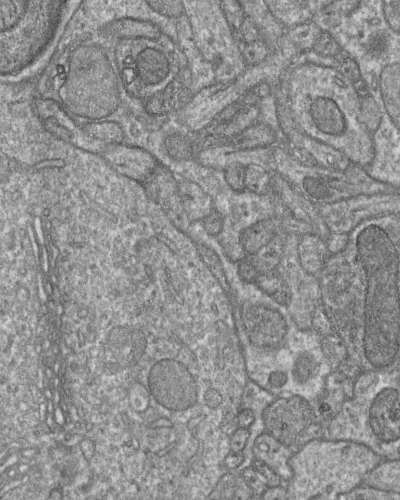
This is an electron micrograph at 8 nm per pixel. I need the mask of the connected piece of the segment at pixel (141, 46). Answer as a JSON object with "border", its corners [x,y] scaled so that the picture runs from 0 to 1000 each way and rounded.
{"border":[[[363,74],[303,78],[290,96],[290,124],[318,184],[358,202],[408,184],[450,138],[430,102],[390,80]]]}

